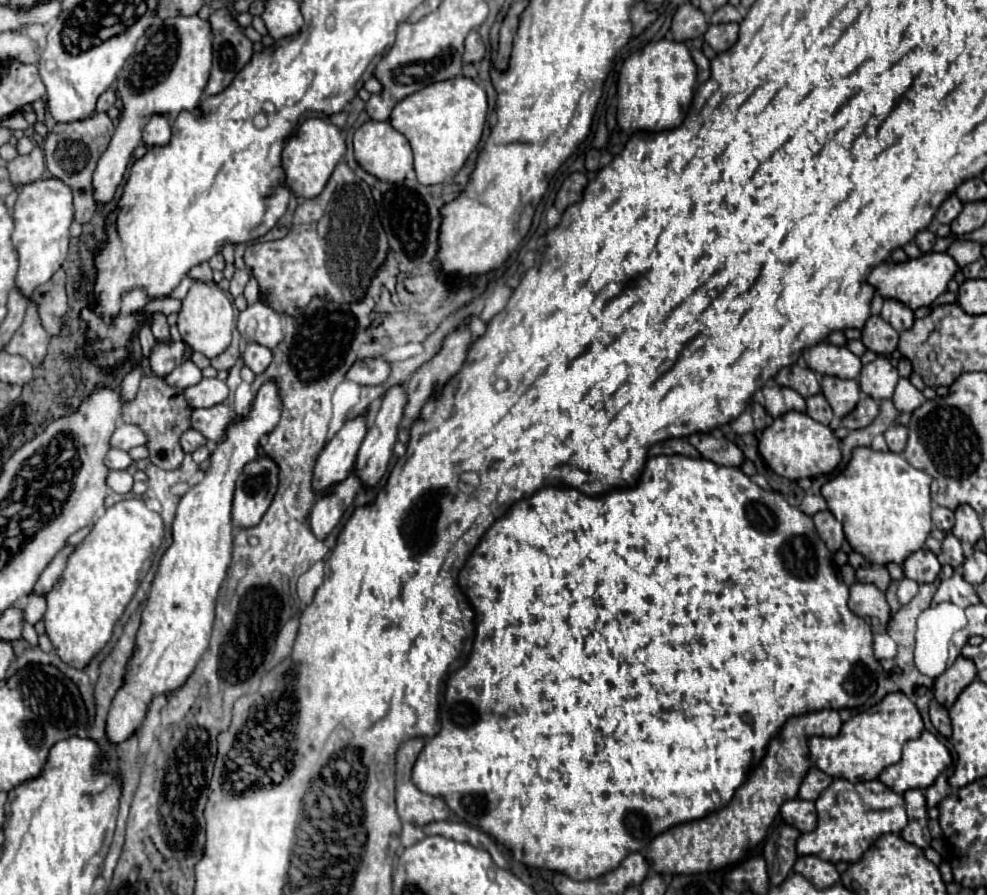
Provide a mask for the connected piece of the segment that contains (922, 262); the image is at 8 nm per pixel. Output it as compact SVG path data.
M926 253L920 259L910 259L906 263L882 263L878 265L870 277L868 283L876 289L876 293L880 293L882 297L888 299L898 299L902 303L906 303L912 309L924 307L924 305L932 305L936 301L938 295L942 295L946 291L948 281L960 271L958 263L948 255L948 253Z

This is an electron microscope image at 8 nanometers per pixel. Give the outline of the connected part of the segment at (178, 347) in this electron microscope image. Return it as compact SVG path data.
M172 341L172 343L158 343L150 355L150 367L154 375L166 377L172 369L182 365L182 353L184 353L184 343L182 341Z

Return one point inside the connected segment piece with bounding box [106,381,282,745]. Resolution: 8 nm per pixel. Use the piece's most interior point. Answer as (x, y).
(177, 619)

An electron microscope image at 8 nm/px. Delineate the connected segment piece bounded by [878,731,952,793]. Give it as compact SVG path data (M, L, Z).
M924 731L918 739L912 739L904 745L902 759L898 761L898 765L886 767L878 779L890 789L894 789L894 793L904 793L906 789L928 789L936 781L936 777L950 765L952 765L952 755L948 747L936 735L932 735L930 731Z

